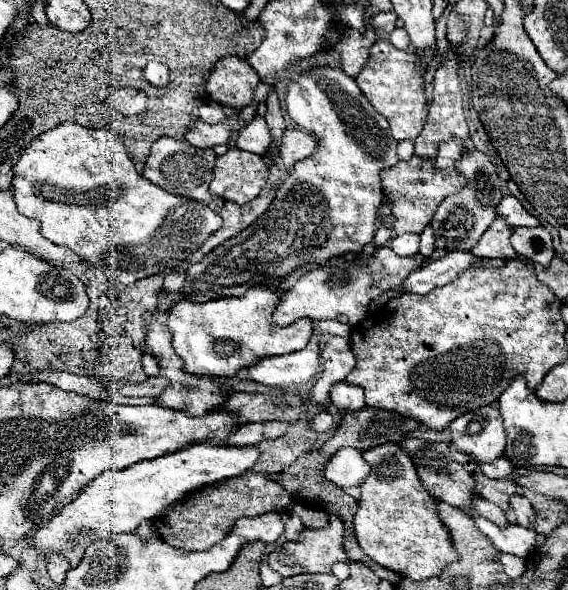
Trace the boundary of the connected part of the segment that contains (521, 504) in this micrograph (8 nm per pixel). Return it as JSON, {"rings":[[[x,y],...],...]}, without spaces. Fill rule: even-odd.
{"rings":[[[514,495],[510,499],[510,509],[512,509],[512,519],[522,525],[522,527],[528,527],[528,529],[536,529],[536,523],[534,523],[534,509],[530,505],[530,501],[522,495]]]}

